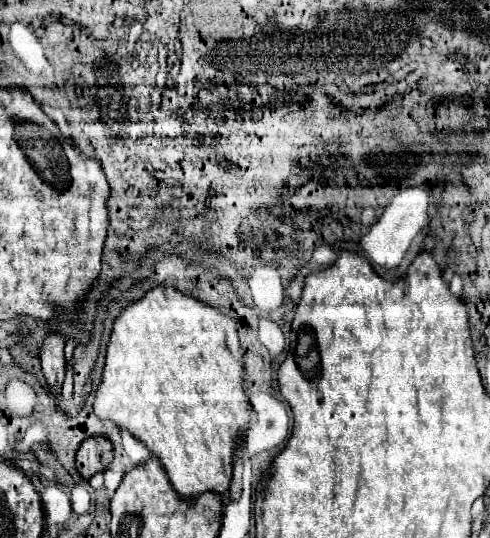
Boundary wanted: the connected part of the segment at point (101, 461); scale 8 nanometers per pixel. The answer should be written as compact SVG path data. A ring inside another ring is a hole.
M89 436L77 450L77 470L89 480L95 472L101 472L113 460L113 444L105 436Z

